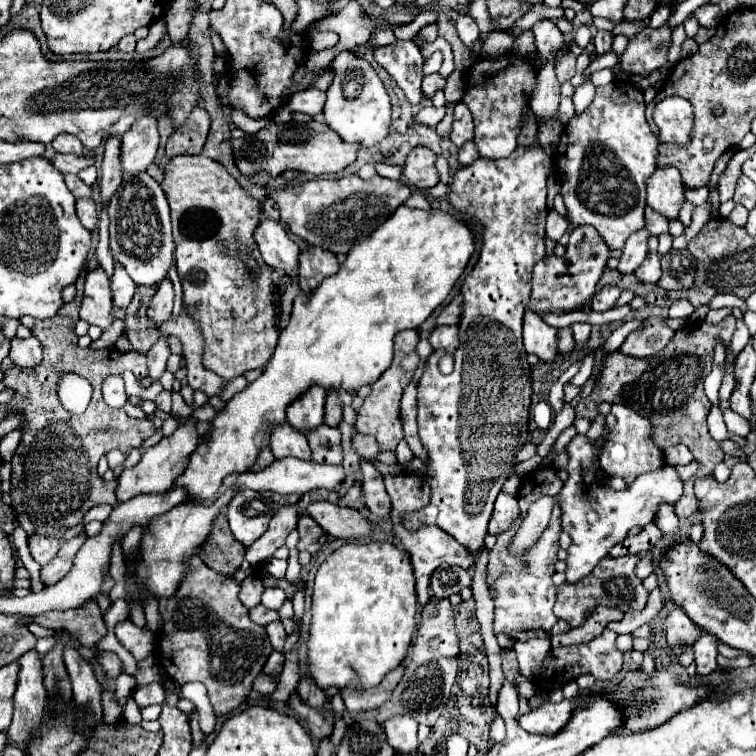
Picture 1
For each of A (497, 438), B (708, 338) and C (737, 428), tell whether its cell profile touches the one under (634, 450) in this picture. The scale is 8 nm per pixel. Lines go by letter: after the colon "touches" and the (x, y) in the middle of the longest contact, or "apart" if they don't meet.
A: apart
B: touches (646, 417)
C: apart

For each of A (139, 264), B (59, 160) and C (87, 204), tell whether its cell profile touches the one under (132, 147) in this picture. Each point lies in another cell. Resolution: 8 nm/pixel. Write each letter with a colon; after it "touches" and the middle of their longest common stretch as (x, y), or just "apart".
A: touches (135, 174)
B: apart
C: apart

